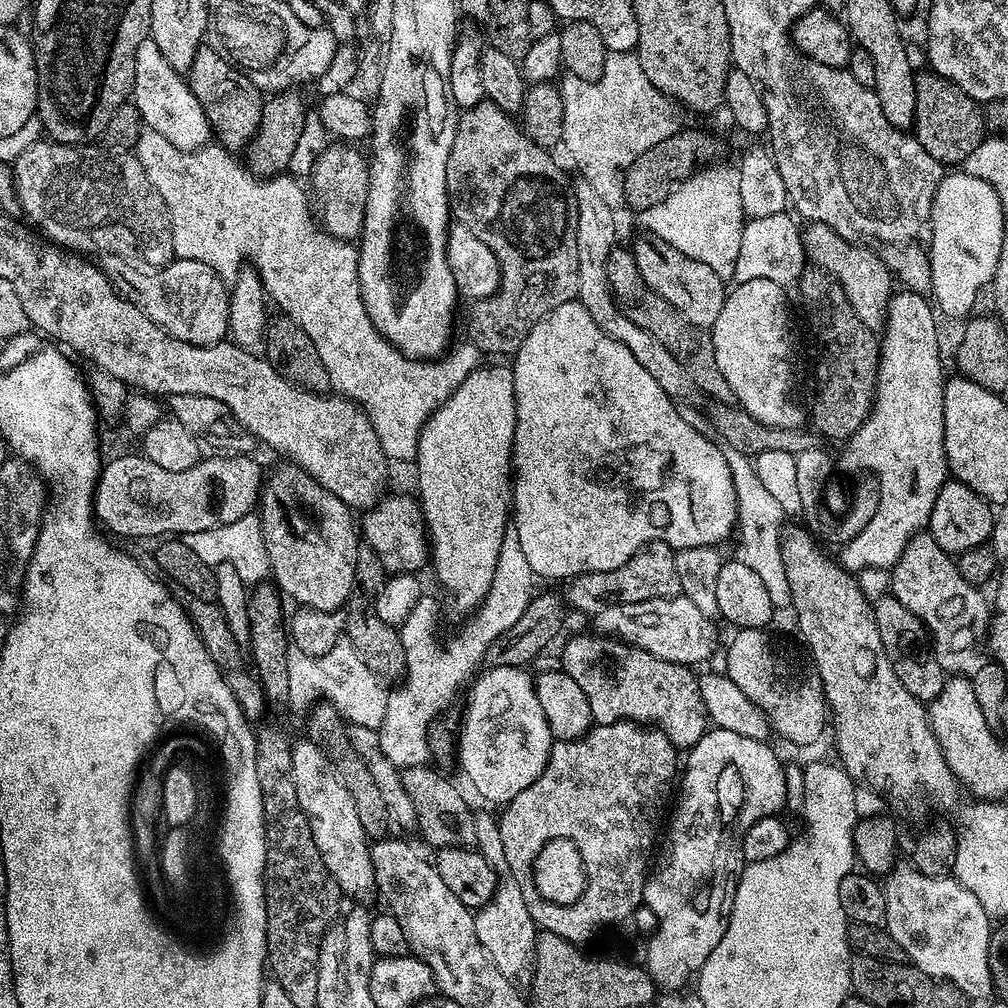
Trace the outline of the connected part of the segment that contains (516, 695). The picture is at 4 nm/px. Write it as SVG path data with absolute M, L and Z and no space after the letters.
M489 667L486 671L488 672L481 671L470 684L472 693L468 696L464 725L458 728L458 764L464 767L469 782L476 787L476 792L482 799L503 806L522 794L526 786L530 786L540 777L548 761L548 752L552 748L554 737L546 722L546 714L542 714L533 677L528 677L523 667Z

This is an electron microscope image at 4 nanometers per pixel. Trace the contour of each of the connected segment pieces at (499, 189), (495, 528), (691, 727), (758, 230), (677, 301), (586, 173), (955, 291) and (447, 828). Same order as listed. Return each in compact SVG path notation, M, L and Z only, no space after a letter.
M485 98L480 103L475 104L472 108L465 108L459 113L456 122L456 133L454 134L454 146L450 150L450 158L446 162L446 178L448 179L448 194L450 197L450 212L453 217L461 225L469 228L478 238L482 240L497 256L500 263L501 278L500 286L492 296L484 299L473 299L471 301L472 309L469 310L468 316L472 321L468 324L468 332L471 343L480 349L481 353L488 352L508 352L514 354L522 346L524 335L534 327L542 318L546 318L546 314L550 314L554 310L558 310L558 306L562 306L566 302L577 299L579 294L579 273L576 270L576 245L569 231L565 231L564 213L562 198L558 196L558 192L566 184L566 178L560 173L558 165L552 161L553 153L549 149L538 146L529 136L523 132L521 125L516 124L511 115Z
M481 366L472 371L459 386L448 396L448 400L440 405L420 430L419 445L416 448L414 457L418 462L418 499L420 509L424 515L424 526L428 530L428 543L430 545L430 568L436 571L436 576L440 579L442 587L448 591L448 608L456 616L467 617L480 607L490 586L496 577L496 567L498 566L498 554L502 550L505 532L510 528L510 513L512 511L512 448L513 434L516 429L516 395L514 394L513 372L511 367L504 366Z
M591 634L592 636L576 636L564 648L564 664L562 664L563 671L570 674L570 678L574 678L574 682L578 682L578 686L582 686L582 690L586 694L586 698L590 702L590 710L592 711L592 719L596 724L612 724L615 720L631 720L637 724L651 726L657 728L662 734L666 734L666 738L678 750L687 750L693 748L699 740L702 739L704 733L710 727L708 713L704 710L704 703L702 702L702 694L700 693L700 682L695 672L691 667L675 664L674 662L666 662L662 658L654 658L654 654L650 654L641 648L635 648L629 644L622 643L621 640L614 640L607 636L599 634Z
M787 211L764 218L750 218L744 223L738 257L735 259L733 283L735 285L766 278L782 287L795 285L806 267L806 253L797 219Z
M643 238L636 245L631 245L632 257L636 260L638 274L642 274L647 291L657 292L670 306L674 306L692 324L699 328L711 329L721 309L726 295L726 282L706 266L655 238Z
M635 51L608 52L604 57L602 78L597 80L583 80L569 75L565 75L563 79L564 81L560 80L558 84L564 107L560 134L562 148L568 151L569 158L576 163L582 180L598 188L603 201L609 207L613 210L619 209L624 198L624 176L628 173L628 167L634 162L634 158L646 154L650 146L666 142L666 138L678 131L676 112L668 106L669 97L659 92L650 82L650 78L646 78L642 62Z
M962 170L949 171L940 179L932 203L932 245L927 245L926 251L932 275L930 296L941 313L944 311L948 316L967 317L973 311L971 308L976 304L976 295L991 285L992 276L996 273L998 258L1002 254L1002 238L1006 235L1004 224L1006 218L1002 214L1002 204L988 182L982 182L982 178L974 178L974 174L966 174Z
M427 763L410 765L400 773L402 786L414 802L416 815L416 828L430 843L433 849L441 848L466 848L475 845L475 820L474 812L468 809L464 796L444 776L439 776Z

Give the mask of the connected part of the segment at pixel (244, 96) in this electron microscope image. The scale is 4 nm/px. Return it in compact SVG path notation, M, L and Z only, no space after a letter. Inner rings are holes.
M202 46L196 51L186 79L208 116L211 131L220 147L233 154L239 153L239 148L240 151L247 149L258 130L264 109L265 97L260 88L254 86L245 72L241 72L231 60L212 46Z

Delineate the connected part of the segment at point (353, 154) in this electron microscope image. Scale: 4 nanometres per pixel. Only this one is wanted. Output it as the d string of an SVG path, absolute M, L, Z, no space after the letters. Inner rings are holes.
M332 142L332 145L329 146L328 149L325 150L324 153L321 154L320 157L316 160L316 165L312 168L312 188L310 184L310 192L311 195L314 197L316 195L316 200L320 203L320 224L319 227L323 229L327 235L338 239L338 240L347 240L349 242L355 241L359 234L359 230L361 229L361 208L366 208L366 194L368 193L368 165L369 161L366 159L365 153L364 156L362 153L359 152L359 147L353 146L351 143L348 142Z

